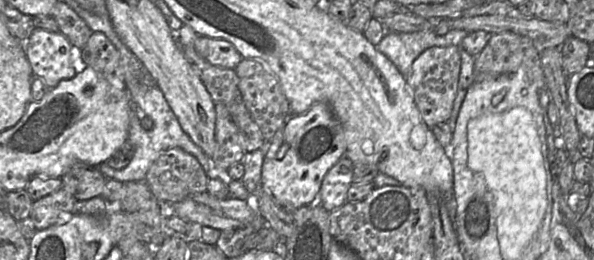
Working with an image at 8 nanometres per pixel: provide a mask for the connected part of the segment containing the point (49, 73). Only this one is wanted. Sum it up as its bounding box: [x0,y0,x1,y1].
[24,28,77,88]

